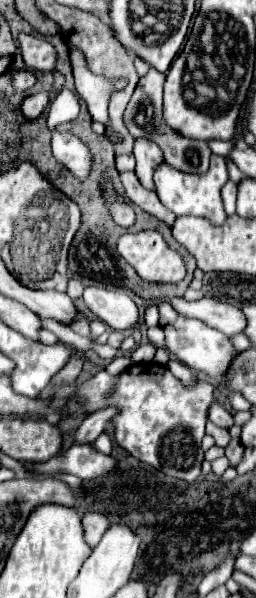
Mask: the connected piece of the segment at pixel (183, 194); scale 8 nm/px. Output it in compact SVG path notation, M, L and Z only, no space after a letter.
M212 154L210 170L204 176L192 176L192 174L178 172L178 170L170 168L166 162L154 174L156 194L168 210L172 210L176 216L188 216L188 214L204 216L204 218L212 220L216 226L220 226L226 220L226 212L224 212L222 198L220 198L220 188L226 184L226 180L228 180L226 162L222 156L216 156L216 154Z

